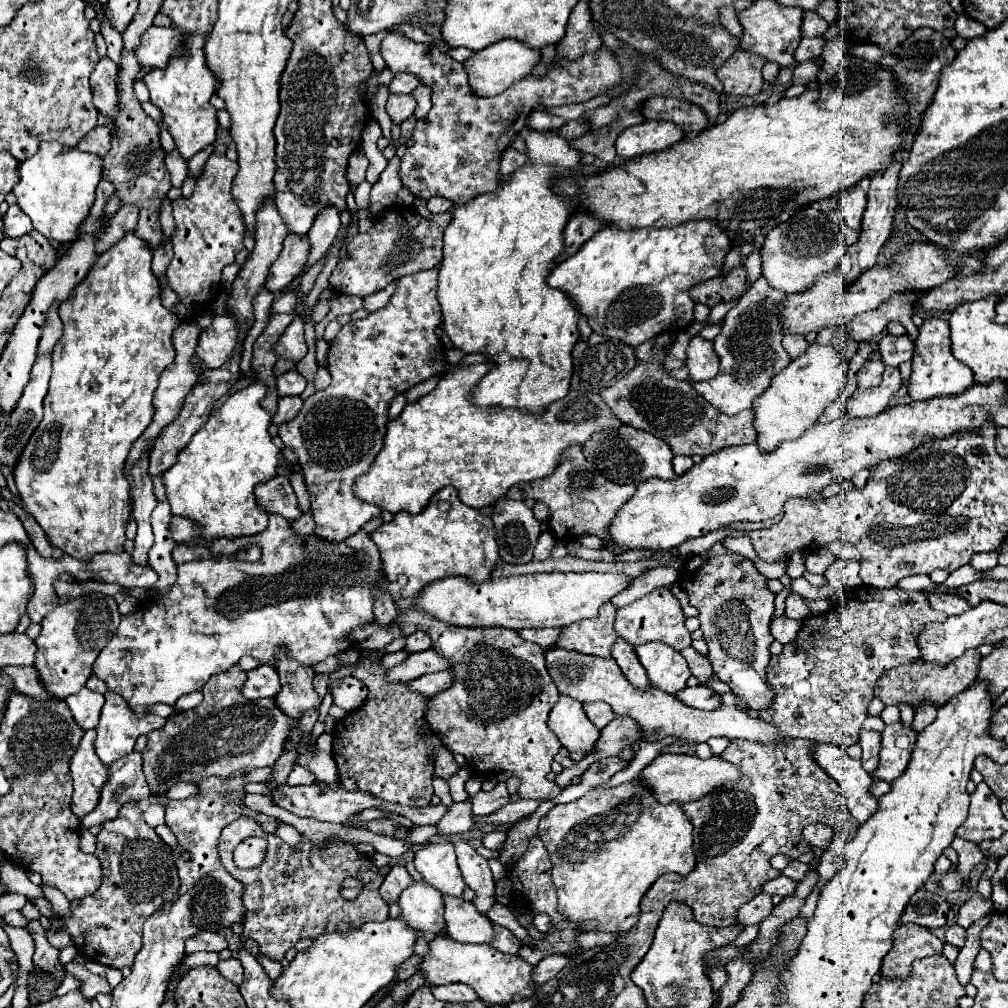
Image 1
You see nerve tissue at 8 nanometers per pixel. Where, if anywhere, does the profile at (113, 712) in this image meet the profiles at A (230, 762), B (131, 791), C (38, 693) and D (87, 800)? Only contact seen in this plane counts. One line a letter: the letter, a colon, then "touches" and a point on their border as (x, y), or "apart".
A: touches (158, 728)
B: touches (120, 758)
C: apart
D: touches (96, 752)

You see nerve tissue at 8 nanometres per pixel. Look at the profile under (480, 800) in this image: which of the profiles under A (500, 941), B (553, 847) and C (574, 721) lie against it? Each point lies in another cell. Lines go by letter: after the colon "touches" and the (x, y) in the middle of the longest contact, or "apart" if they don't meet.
A: apart
B: apart
C: apart

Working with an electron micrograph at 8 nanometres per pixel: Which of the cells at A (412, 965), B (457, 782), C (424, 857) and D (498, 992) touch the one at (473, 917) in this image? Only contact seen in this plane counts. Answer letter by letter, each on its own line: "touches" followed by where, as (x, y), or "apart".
A: apart
B: apart
C: touches (452, 895)
D: touches (464, 942)

